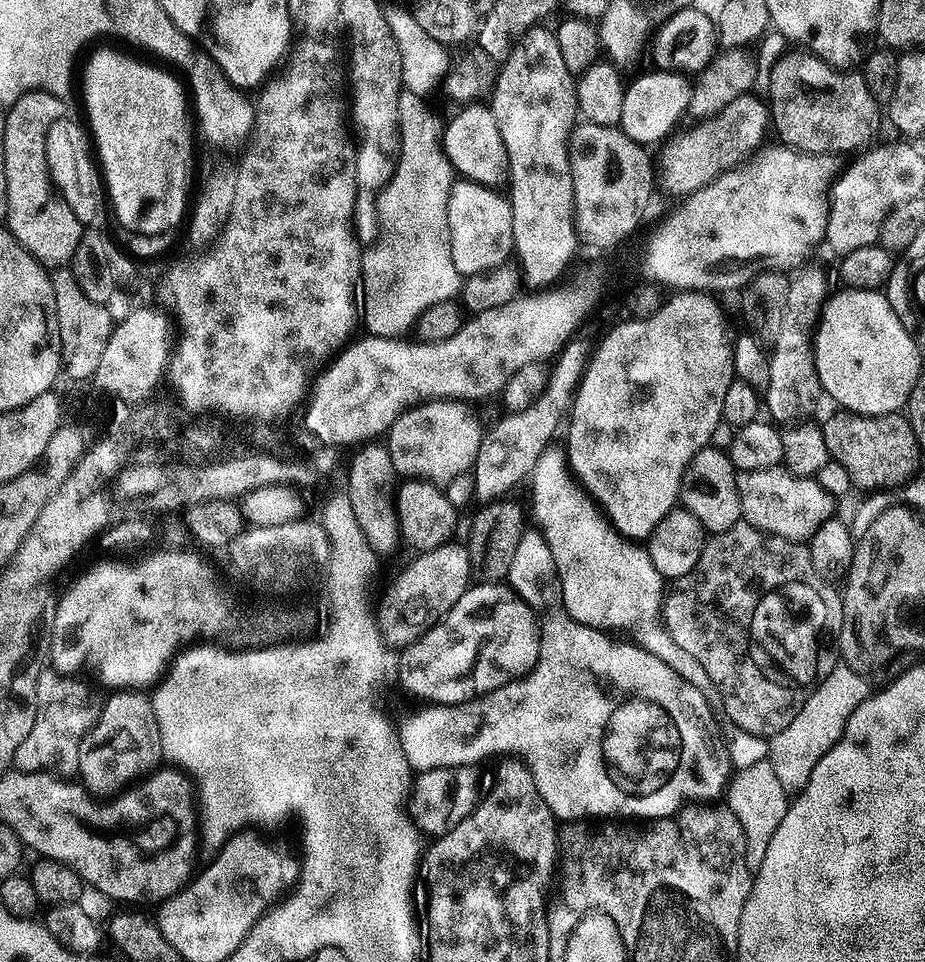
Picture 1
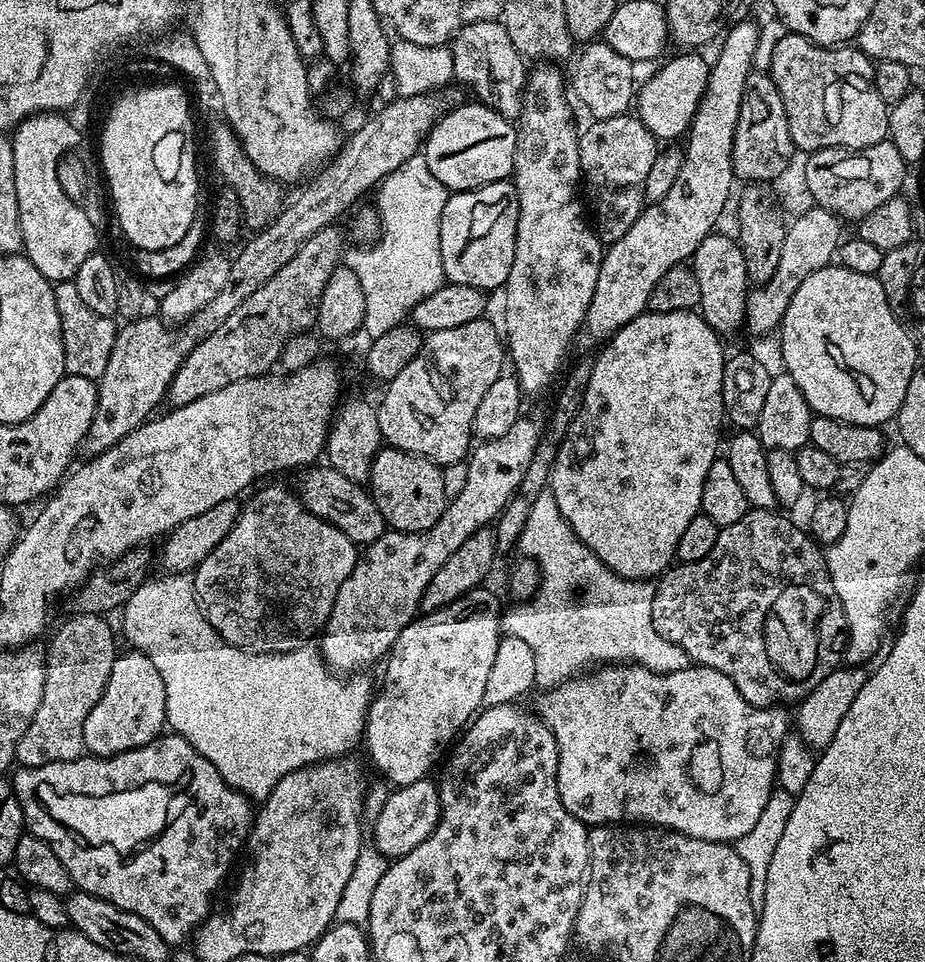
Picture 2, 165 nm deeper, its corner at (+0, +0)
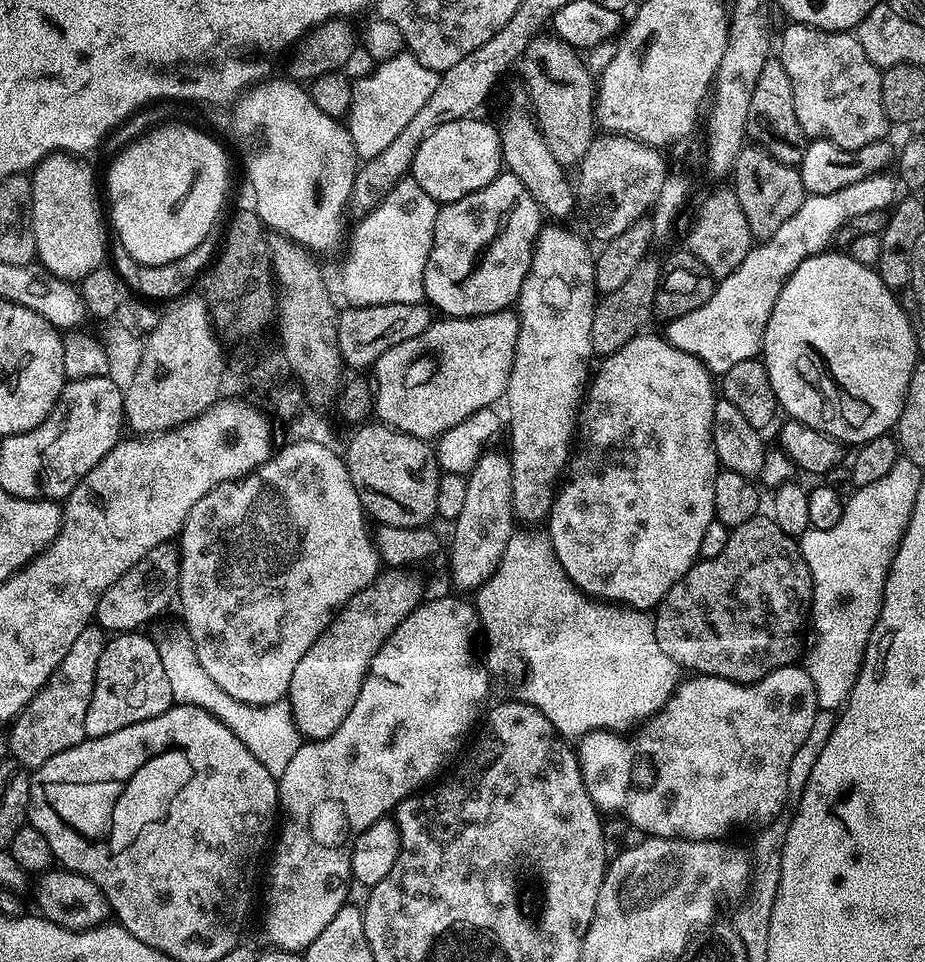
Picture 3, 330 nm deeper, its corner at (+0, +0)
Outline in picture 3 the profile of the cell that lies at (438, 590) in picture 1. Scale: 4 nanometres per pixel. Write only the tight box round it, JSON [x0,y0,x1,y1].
[448,451,514,593]

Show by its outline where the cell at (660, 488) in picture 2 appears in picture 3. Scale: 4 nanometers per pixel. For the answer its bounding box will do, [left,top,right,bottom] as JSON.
[546,334,718,610]

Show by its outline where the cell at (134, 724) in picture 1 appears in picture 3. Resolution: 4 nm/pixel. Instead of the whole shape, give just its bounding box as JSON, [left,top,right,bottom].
[85,631,174,737]

